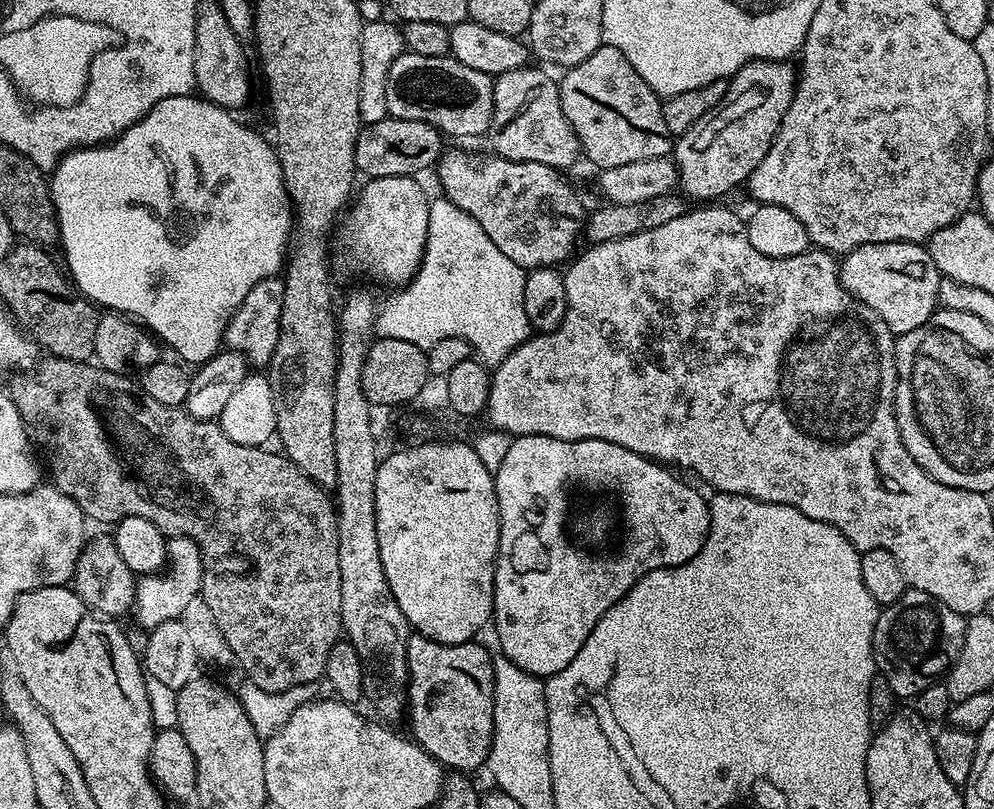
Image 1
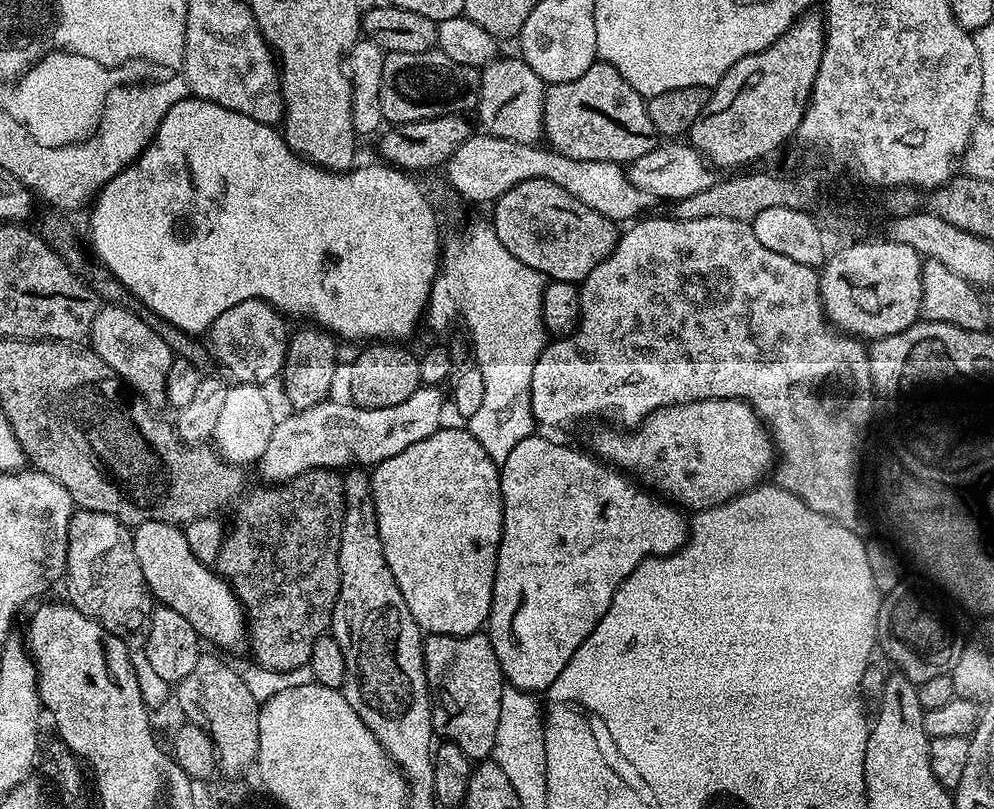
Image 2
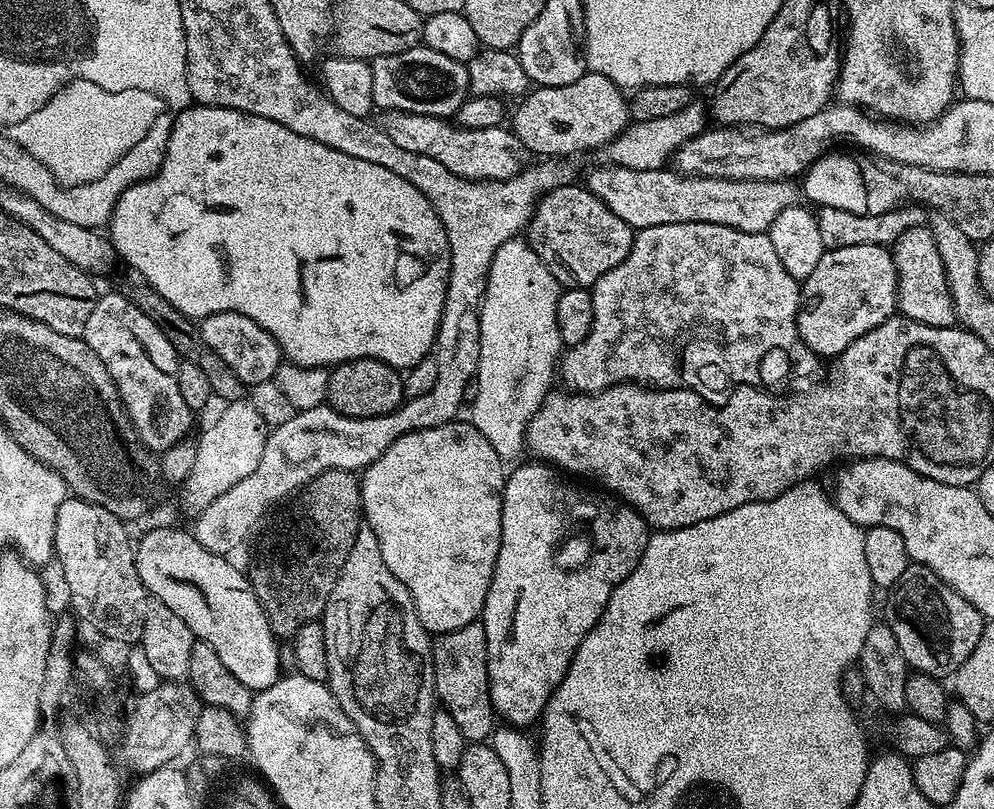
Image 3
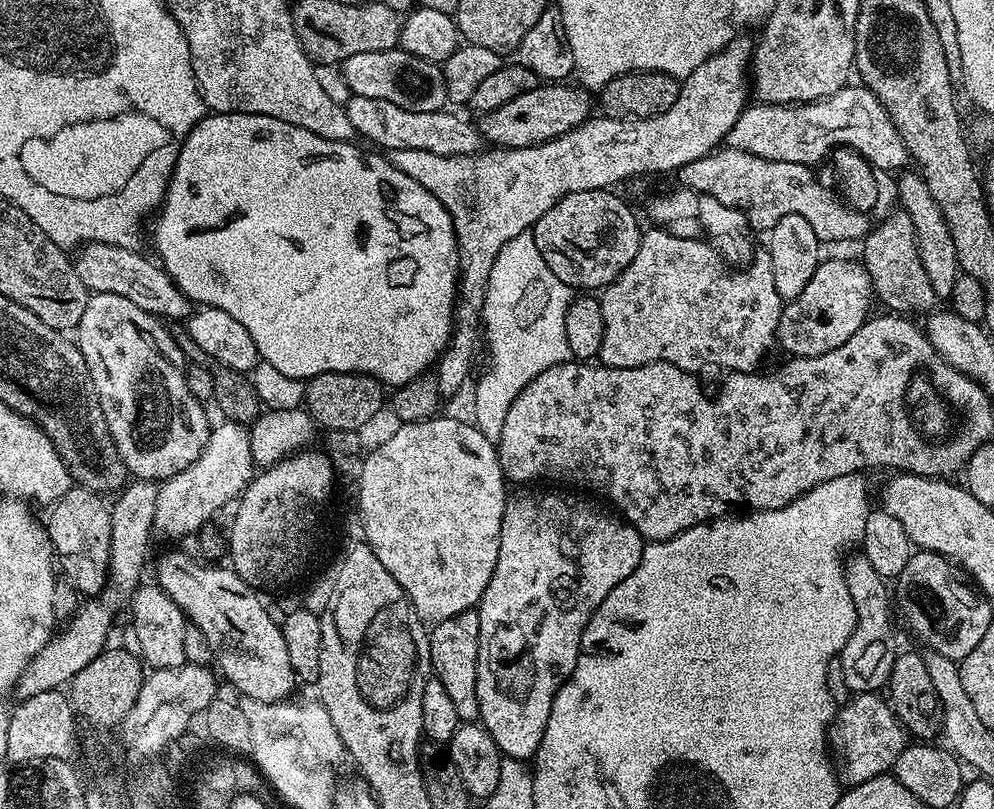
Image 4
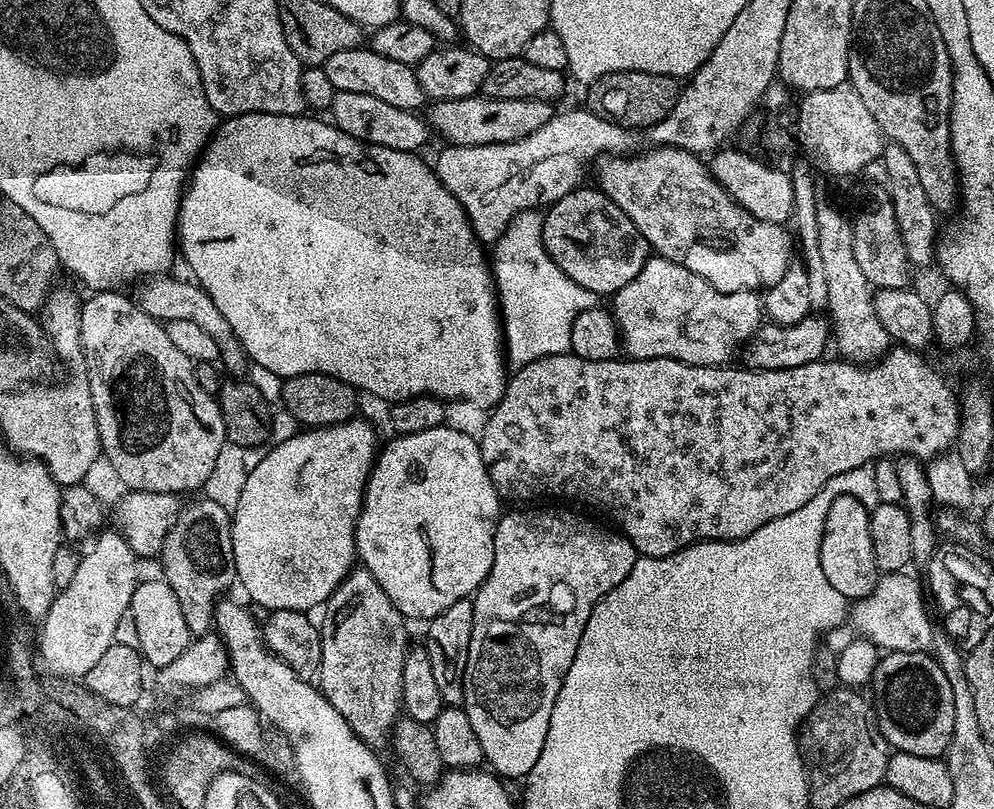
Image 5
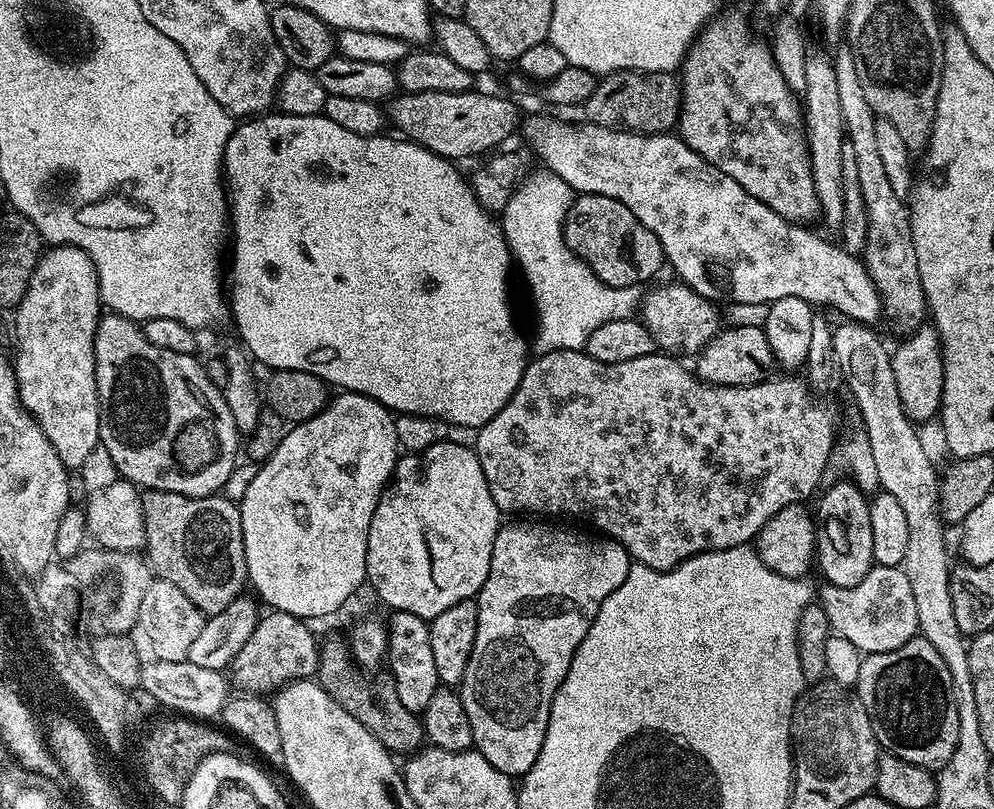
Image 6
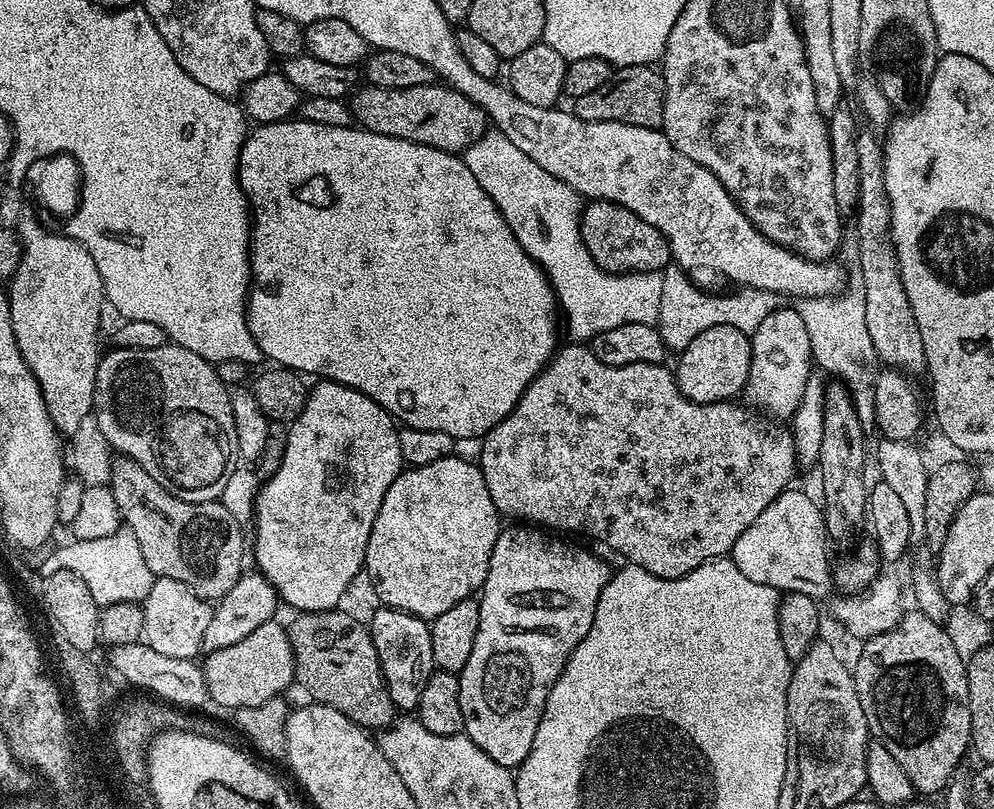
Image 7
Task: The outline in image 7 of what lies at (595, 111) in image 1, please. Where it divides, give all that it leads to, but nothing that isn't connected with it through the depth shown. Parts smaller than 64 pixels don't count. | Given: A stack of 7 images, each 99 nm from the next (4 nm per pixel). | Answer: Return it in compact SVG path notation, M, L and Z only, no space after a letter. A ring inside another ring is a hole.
M443 82L410 86L406 90L360 86L350 97L350 107L355 123L368 132L457 154L463 153L473 140L482 138L490 124L488 117L474 102L470 102L470 98L458 94L458 90Z

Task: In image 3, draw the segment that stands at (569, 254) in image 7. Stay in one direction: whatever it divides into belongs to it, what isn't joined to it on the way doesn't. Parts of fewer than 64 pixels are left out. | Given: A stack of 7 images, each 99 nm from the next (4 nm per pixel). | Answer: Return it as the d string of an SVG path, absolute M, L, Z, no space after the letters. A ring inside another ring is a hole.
M513 238L498 246L488 271L484 300L480 303L480 361L474 377L476 401L472 404L470 423L482 434L482 438L486 438L486 442L490 442L490 446L494 446L494 454L498 454L502 461L521 459L520 451L523 453L526 448L524 431L553 387L552 376L554 380L562 355L558 334L558 298L561 291L561 284L554 274L550 274L546 262L534 254L527 239Z

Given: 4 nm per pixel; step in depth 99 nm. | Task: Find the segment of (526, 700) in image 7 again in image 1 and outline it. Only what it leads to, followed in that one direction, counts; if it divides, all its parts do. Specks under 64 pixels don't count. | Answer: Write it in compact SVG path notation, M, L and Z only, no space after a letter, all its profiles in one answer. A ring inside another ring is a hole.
M518 436L513 439L510 450L506 450L506 458L502 458L502 466L498 466L494 474L500 511L500 545L496 555L491 623L496 624L496 640L500 643L499 651L506 658L510 658L514 666L541 678L566 670L566 666L574 662L574 654L582 650L582 642L590 638L590 630L594 630L594 626L604 617L606 610L615 606L643 576L659 568L673 568L690 562L690 558L694 558L698 550L702 550L710 526L709 501L706 496L704 500L699 487L696 489L683 484L675 474L677 475L675 471L669 470L655 460L648 460L634 450L626 450L626 446L618 446L601 440L559 440L549 436Z

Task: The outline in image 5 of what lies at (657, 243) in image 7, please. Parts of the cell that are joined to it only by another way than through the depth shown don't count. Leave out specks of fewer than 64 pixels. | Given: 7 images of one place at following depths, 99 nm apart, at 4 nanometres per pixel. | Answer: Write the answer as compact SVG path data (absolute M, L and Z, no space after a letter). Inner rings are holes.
M588 187L575 188L543 213L544 245L552 261L578 286L608 298L622 290L626 282L638 278L650 249L638 226L626 218L626 210L618 210L599 187Z

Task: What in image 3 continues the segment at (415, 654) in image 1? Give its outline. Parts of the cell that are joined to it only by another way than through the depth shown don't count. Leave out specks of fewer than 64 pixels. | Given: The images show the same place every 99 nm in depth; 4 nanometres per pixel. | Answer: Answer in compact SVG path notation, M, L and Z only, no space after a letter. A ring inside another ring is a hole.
M483 623L467 624L453 632L439 633L432 641L432 665L436 675L436 695L443 711L458 722L458 730L462 730L465 741L487 741L497 727L498 717L488 689L488 655Z

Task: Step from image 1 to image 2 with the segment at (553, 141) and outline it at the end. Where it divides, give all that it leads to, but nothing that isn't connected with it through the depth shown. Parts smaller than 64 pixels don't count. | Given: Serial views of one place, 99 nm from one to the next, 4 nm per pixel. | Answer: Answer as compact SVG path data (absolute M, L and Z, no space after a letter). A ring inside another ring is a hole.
M515 55L492 60L479 69L480 101L475 111L480 112L479 126L485 133L510 142L536 144L544 135L545 82L530 70L525 60Z

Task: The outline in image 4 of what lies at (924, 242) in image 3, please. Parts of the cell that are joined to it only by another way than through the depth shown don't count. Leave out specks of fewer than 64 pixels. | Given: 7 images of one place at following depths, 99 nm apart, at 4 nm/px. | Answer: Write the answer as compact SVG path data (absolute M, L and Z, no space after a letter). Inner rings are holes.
M903 214L888 216L881 224L877 223L872 231L864 237L862 247L864 247L862 263L872 279L872 289L875 299L879 303L881 300L888 307L885 309L891 310L896 314L912 314L908 312L921 312L921 314L924 314L937 307L938 297L934 286L930 282L930 278L926 276L926 266L922 266L922 258L916 245L914 222L910 222L908 216Z

